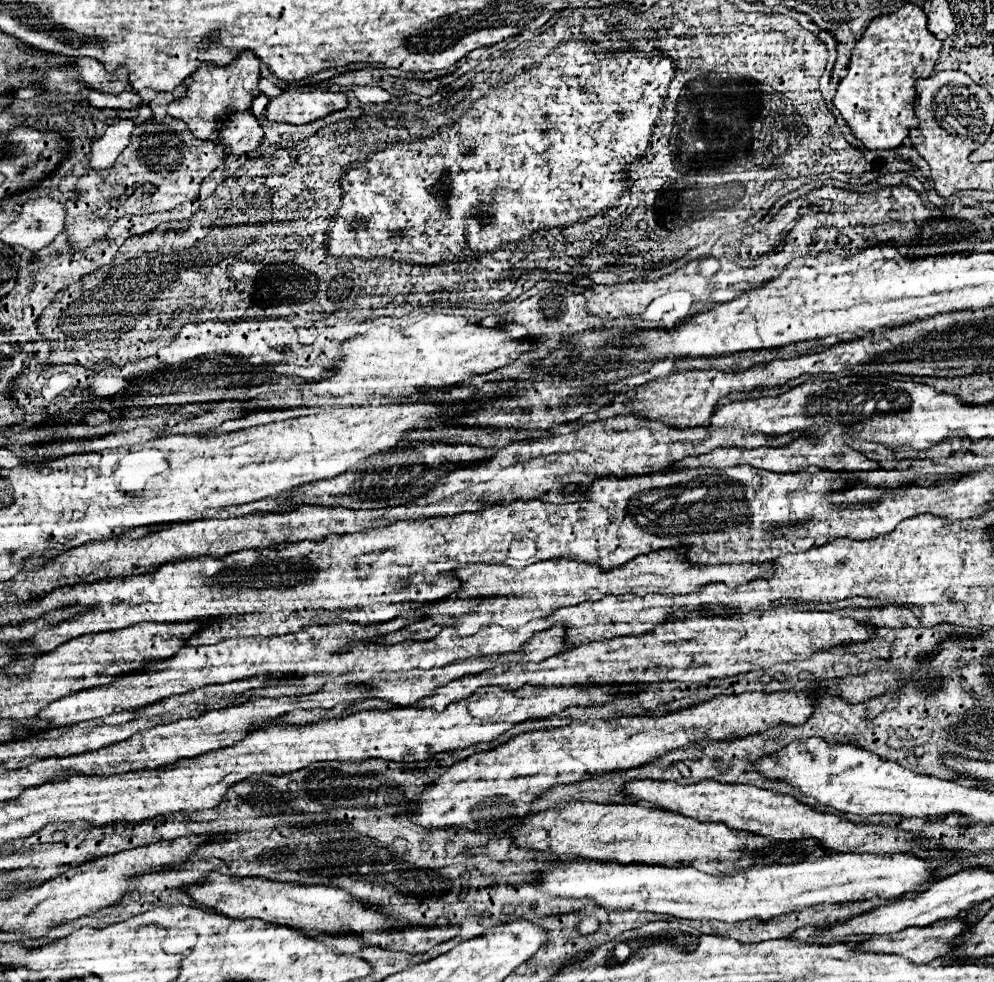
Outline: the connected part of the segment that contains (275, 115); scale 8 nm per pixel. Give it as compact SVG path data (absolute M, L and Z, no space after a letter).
M287 90L271 98L267 106L267 120L285 124L309 124L319 118L325 118L331 112L347 108L347 104L349 100L341 92Z

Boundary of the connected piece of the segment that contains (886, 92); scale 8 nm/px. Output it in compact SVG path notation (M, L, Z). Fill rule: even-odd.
M905 4L895 14L871 20L853 48L849 74L839 82L833 98L833 106L865 148L897 148L909 130L919 126L917 116L913 116L915 80L931 76L939 52L941 40L927 30L927 16L915 4Z

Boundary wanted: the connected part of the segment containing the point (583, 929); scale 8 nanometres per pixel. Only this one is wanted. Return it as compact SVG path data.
M583 918L575 928L577 928L577 932L579 932L581 936L593 934L593 932L597 932L597 928L599 928L599 920L597 920L597 918Z

